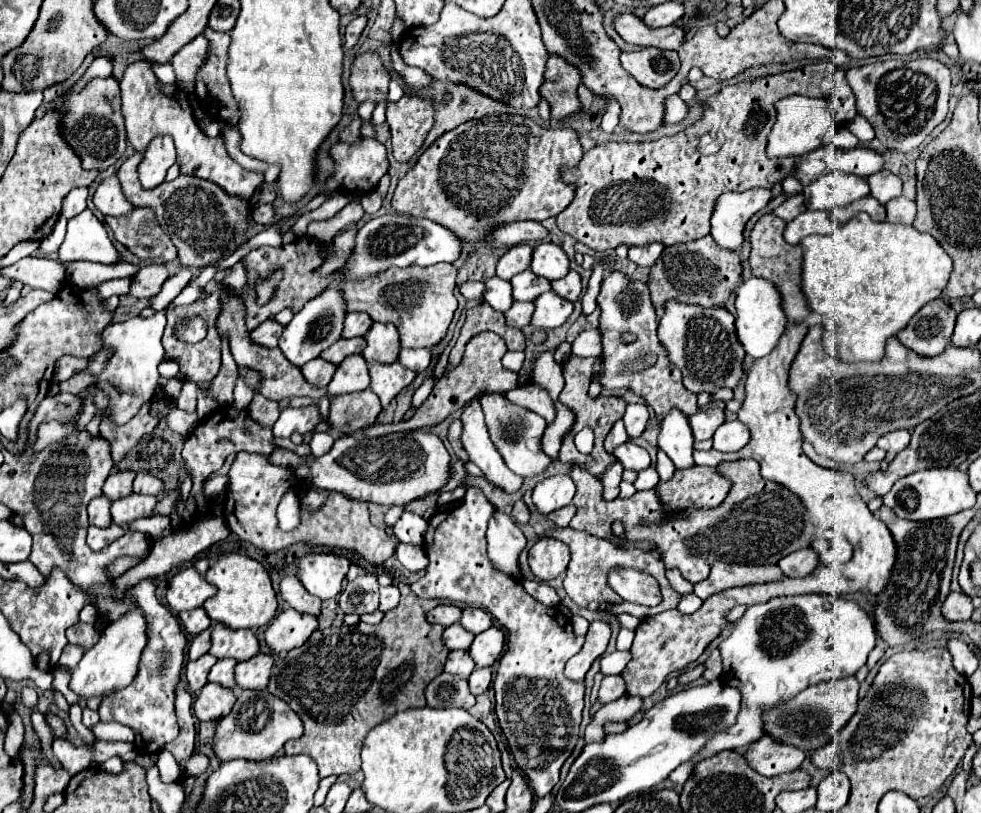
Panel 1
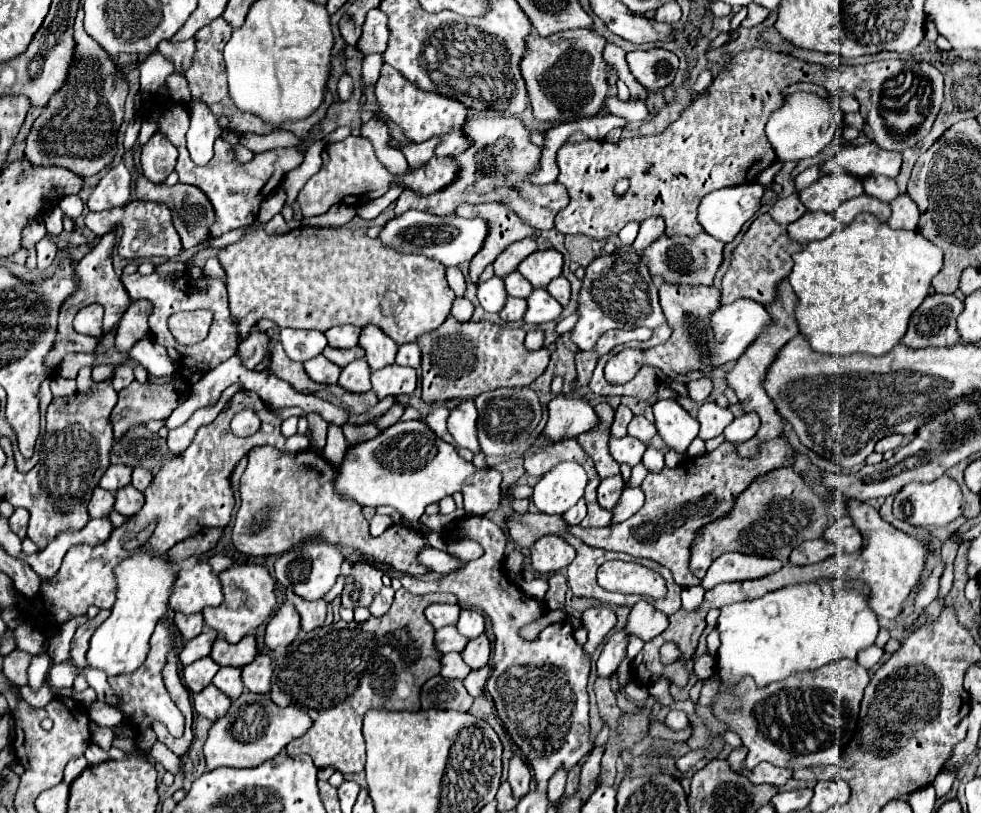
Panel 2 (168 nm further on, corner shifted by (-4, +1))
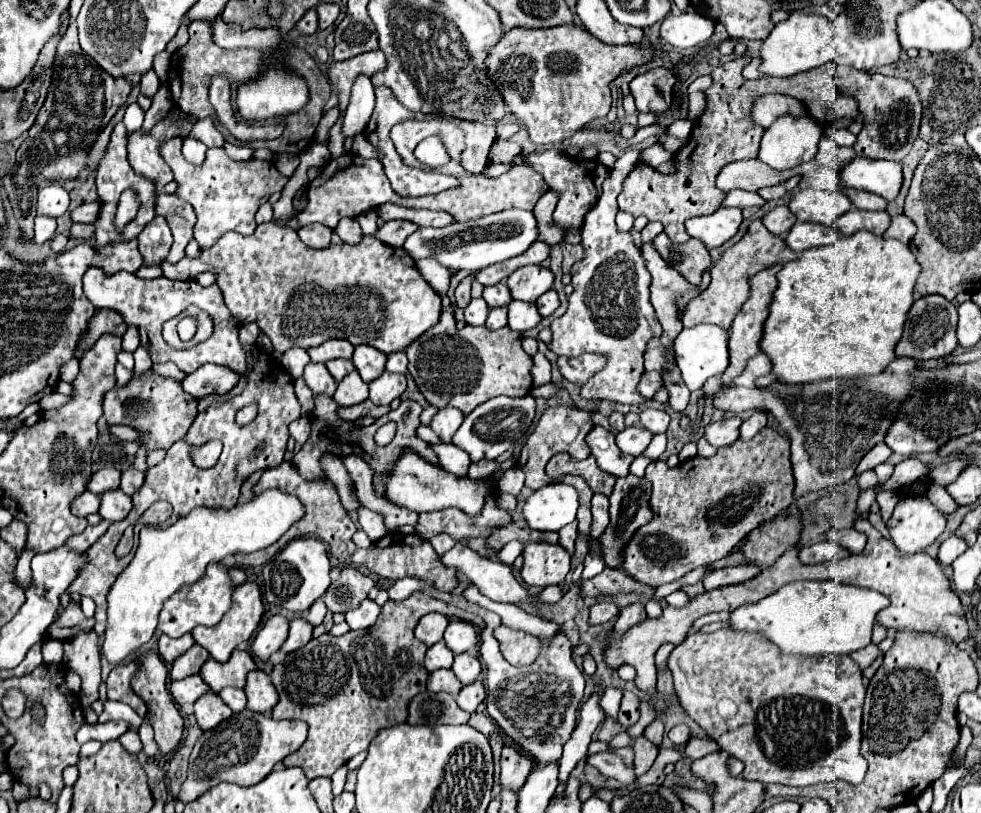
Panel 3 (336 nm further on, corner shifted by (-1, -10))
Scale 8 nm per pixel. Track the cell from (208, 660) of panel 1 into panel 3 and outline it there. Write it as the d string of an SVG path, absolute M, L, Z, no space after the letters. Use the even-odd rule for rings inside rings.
M194 674L194 676L188 676L184 680L178 680L178 682L170 684L170 692L172 692L176 704L180 704L180 706L196 702L208 690L210 690L210 686L204 686L200 674Z

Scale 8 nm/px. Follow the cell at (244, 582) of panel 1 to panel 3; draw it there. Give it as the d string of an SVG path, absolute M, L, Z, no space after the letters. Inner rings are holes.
M244 582L244 584L234 588L232 608L224 614L224 618L216 626L212 626L212 628L196 626L192 630L192 636L194 636L196 644L204 646L214 660L226 662L230 658L230 654L236 650L236 646L240 646L240 642L248 642L250 640L250 636L254 634L254 630L258 628L258 624L262 620L262 614L264 614L264 604L262 604L260 586L256 582Z

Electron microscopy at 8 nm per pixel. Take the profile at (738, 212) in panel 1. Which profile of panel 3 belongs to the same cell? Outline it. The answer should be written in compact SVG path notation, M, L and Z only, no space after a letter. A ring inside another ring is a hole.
M724 206L710 216L694 216L686 220L686 232L692 238L702 240L712 250L726 244L738 232L740 224L742 224L742 210Z

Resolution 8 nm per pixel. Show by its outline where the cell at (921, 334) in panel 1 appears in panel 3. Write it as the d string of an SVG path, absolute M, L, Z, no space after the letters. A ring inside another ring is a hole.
M938 294L922 296L910 308L908 320L904 324L902 340L896 346L896 356L908 356L914 360L930 360L930 358L950 356L954 352L954 348L958 346L958 342L956 342L956 318L958 318L956 306L952 302L948 302L944 296L938 296Z

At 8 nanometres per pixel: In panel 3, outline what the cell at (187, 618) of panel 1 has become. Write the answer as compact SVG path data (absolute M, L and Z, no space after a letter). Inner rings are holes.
M160 634L160 638L158 638L158 654L164 658L166 664L172 664L192 644L194 644L192 634L184 634L182 638L166 638L166 634Z

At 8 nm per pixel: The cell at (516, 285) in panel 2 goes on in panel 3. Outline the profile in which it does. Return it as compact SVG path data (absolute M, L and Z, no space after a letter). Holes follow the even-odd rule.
M498 282L494 286L488 286L482 292L482 298L488 302L490 308L498 308L498 306L508 306L512 302L510 298L510 290L506 286L506 282Z

